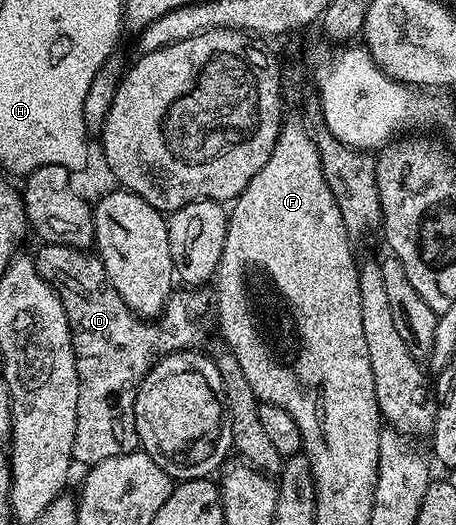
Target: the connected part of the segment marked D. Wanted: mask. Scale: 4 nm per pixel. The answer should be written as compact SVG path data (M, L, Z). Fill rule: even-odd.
M45 244L40 248L42 250L35 254L39 276L43 276L43 280L52 284L69 317L75 352L75 368L79 376L79 404L77 405L73 460L80 465L82 462L82 467L88 468L103 460L111 460L111 456L130 454L132 450L138 449L135 400L139 388L155 363L167 357L168 354L177 354L180 350L187 350L198 345L196 342L201 338L201 326L197 321L205 310L205 302L197 295L200 293L196 289L181 288L169 295L165 309L156 318L142 320L127 308L127 304L123 304L115 288L109 285L100 258L70 246Z

